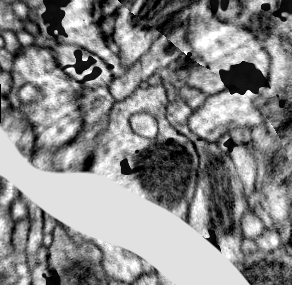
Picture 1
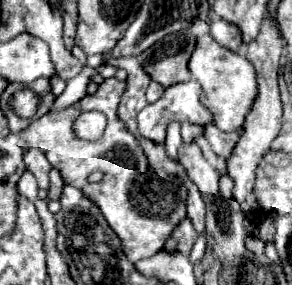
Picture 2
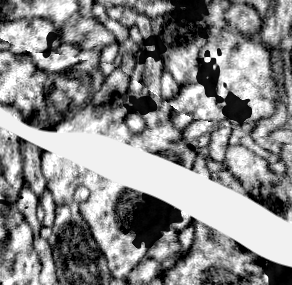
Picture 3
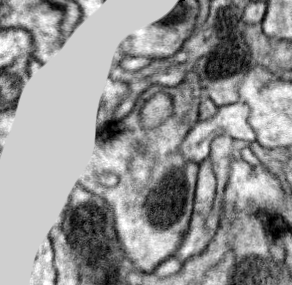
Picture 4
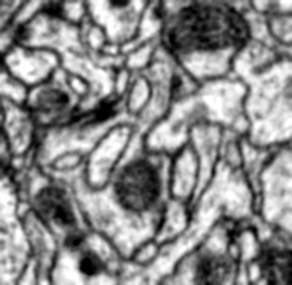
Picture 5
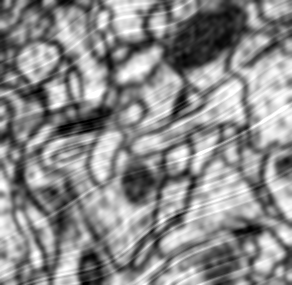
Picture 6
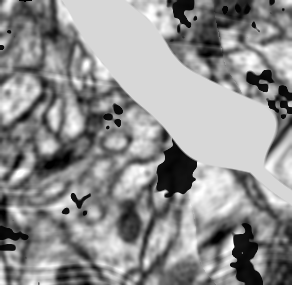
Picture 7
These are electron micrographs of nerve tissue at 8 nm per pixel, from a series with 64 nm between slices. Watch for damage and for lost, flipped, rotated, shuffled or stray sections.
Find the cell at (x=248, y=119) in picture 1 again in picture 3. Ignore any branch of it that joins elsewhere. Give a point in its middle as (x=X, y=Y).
(x=199, y=103)

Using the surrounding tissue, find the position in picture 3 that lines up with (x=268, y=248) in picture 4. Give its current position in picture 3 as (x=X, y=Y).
(x=245, y=269)

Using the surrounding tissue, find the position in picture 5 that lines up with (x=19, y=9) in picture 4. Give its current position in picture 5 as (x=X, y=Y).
(x=40, y=31)

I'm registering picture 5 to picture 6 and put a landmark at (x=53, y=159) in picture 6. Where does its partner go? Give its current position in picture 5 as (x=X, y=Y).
(x=55, y=164)

